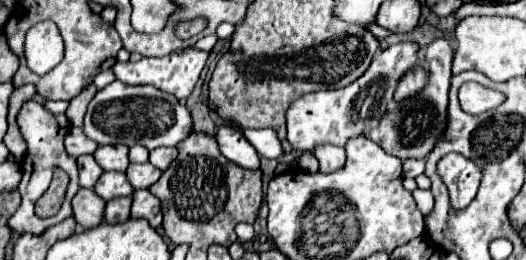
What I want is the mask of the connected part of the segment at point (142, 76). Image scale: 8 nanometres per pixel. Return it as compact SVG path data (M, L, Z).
M186 49L182 53L170 53L166 57L142 57L138 63L126 63L126 67L114 67L112 71L116 73L116 77L122 81L122 83L128 83L128 85L154 85L166 93L172 93L174 97L178 99L184 99L192 93L198 77L200 77L200 71L204 67L208 59L208 53L206 51L200 51L200 49Z

